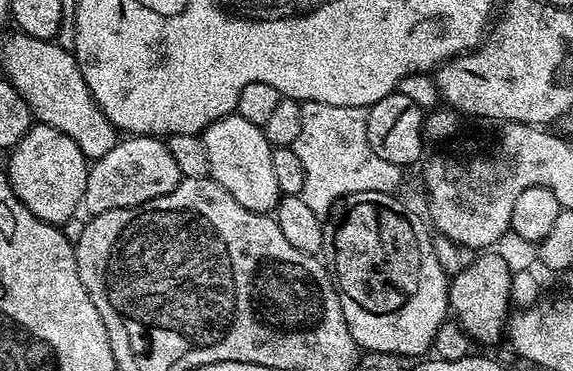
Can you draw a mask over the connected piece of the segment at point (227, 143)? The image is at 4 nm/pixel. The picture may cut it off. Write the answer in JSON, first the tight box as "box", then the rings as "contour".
{"box":[199,112,283,214],"contour":[[[234,112],[212,122],[206,130],[201,131],[199,137],[207,148],[209,177],[214,182],[231,192],[231,196],[235,196],[243,208],[251,208],[251,212],[267,214],[276,211],[283,195],[279,192],[271,165],[273,147],[269,145],[262,127],[251,124],[251,120],[243,120],[243,116]]]}

